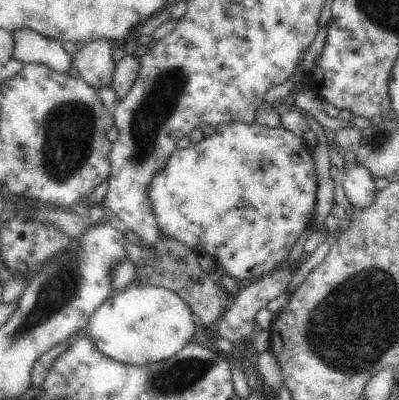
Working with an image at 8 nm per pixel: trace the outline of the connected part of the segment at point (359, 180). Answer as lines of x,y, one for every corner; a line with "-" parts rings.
348,157
347,162
348,166
344,168
342,178
344,192
342,202
347,207
368,210
376,202
380,190
375,180
372,180
372,174
368,172
368,168
360,166
353,157

